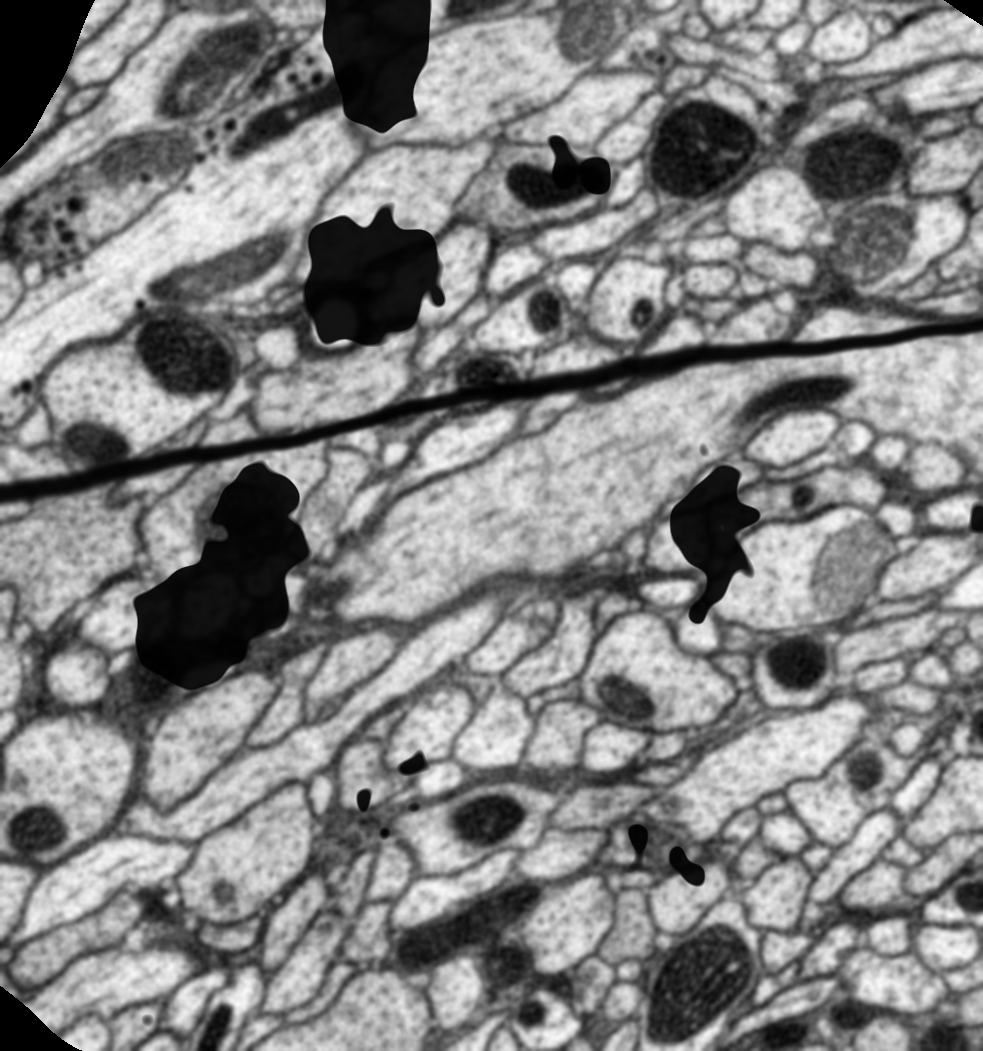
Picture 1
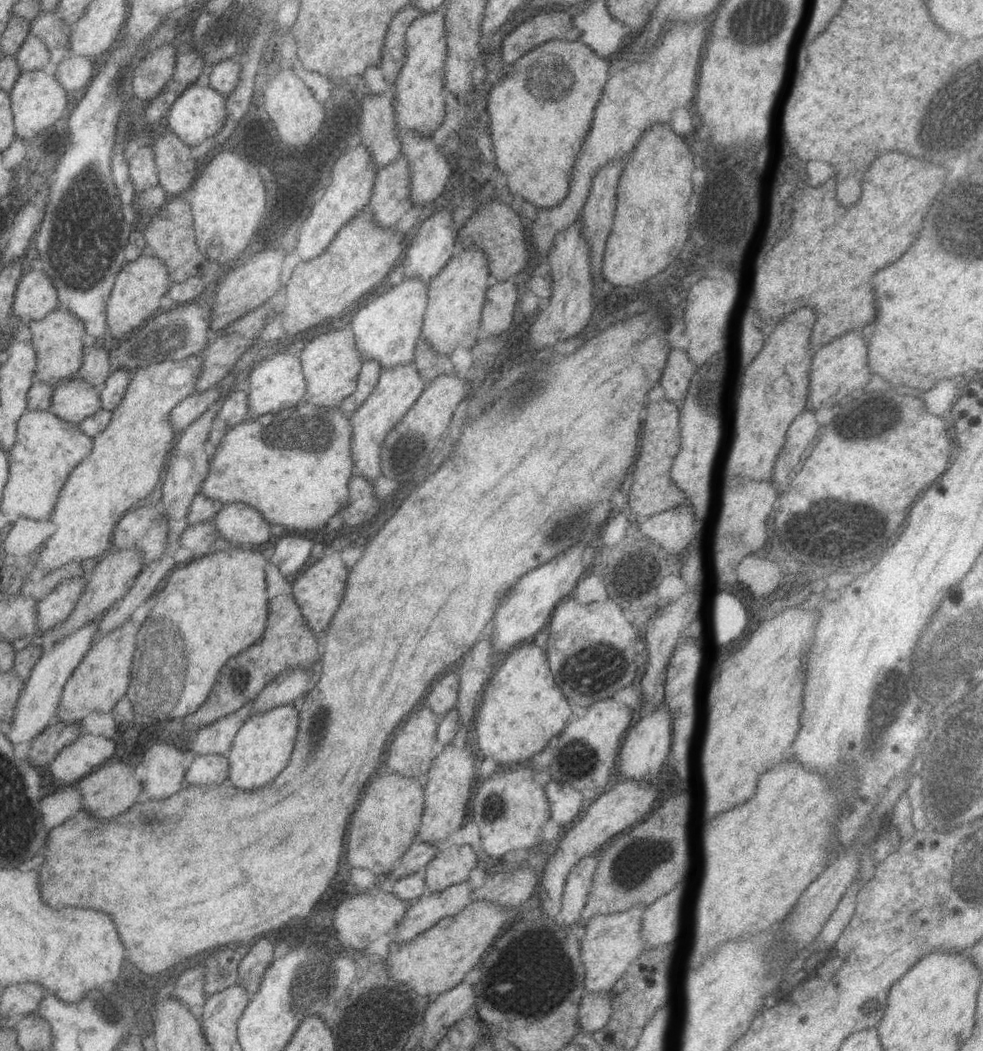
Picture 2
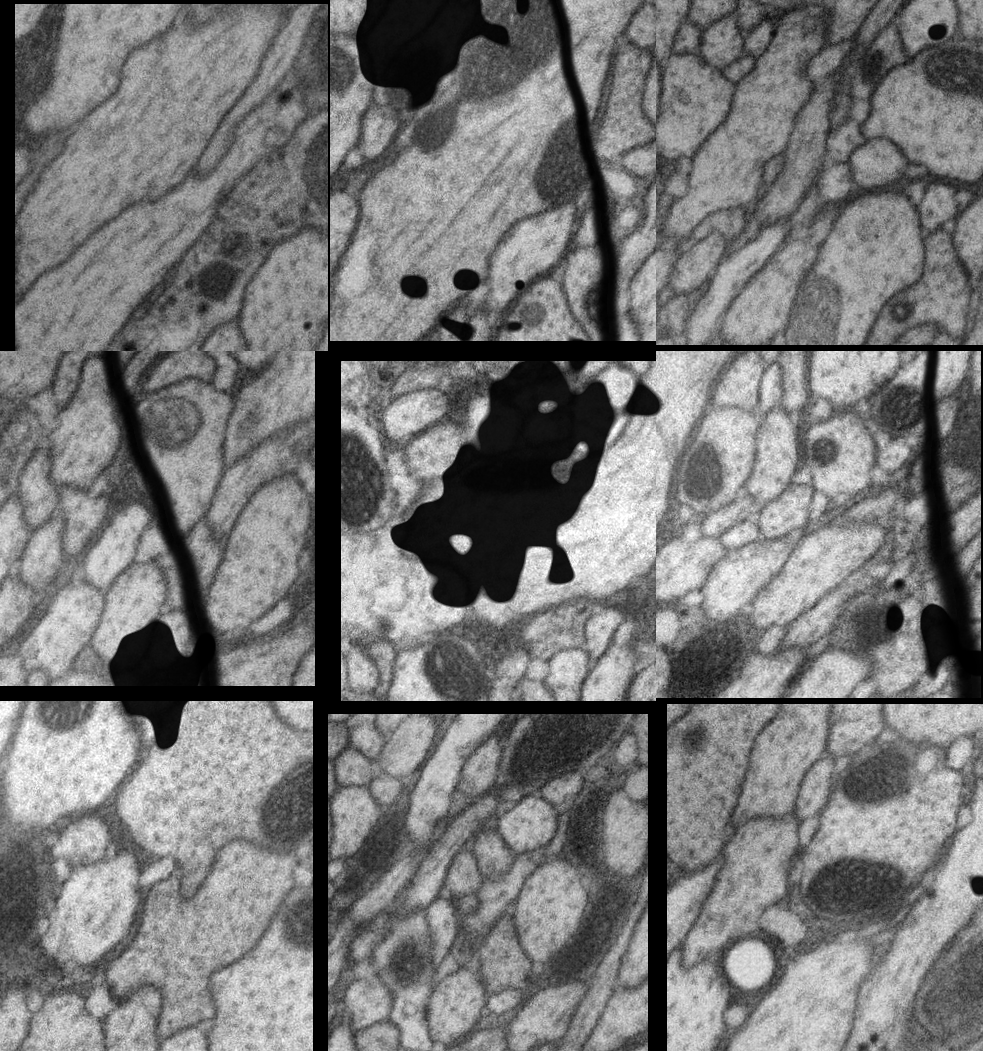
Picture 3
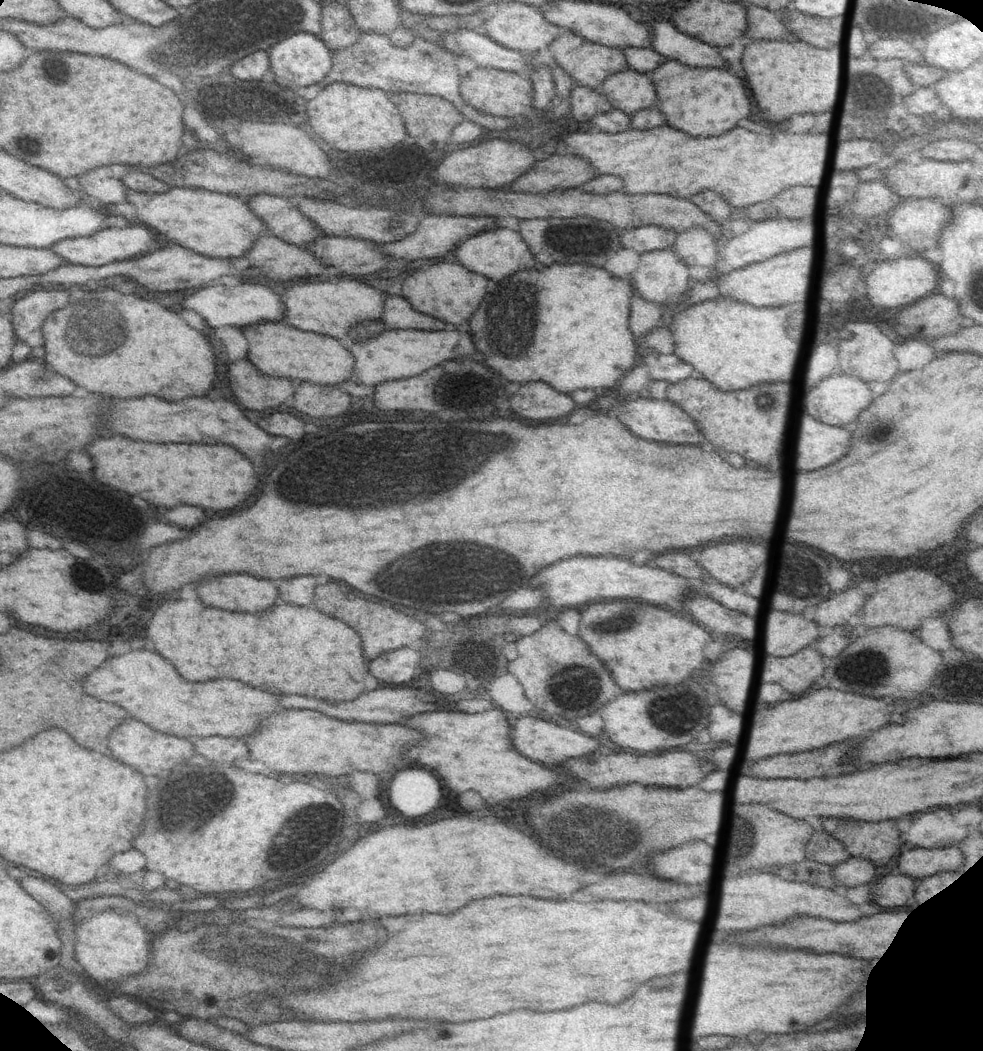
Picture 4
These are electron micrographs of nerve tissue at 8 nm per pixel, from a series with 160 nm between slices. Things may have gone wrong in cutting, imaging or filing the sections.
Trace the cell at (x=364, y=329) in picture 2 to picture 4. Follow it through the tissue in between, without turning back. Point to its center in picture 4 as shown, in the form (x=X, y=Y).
(x=328, y=310)

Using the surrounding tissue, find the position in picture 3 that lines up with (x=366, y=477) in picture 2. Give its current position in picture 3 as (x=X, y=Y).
(x=376, y=113)

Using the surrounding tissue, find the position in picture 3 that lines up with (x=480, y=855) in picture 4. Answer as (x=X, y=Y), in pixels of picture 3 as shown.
(x=777, y=1041)

